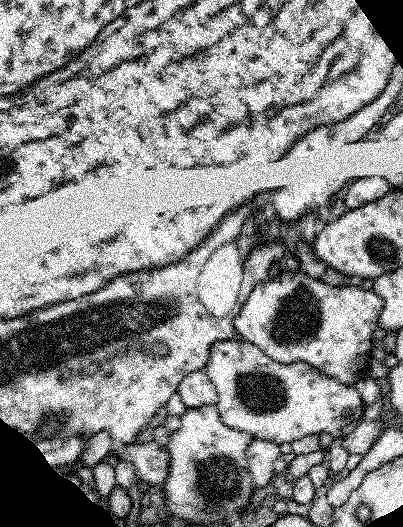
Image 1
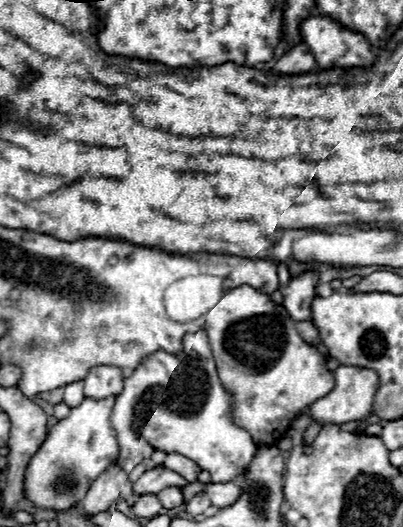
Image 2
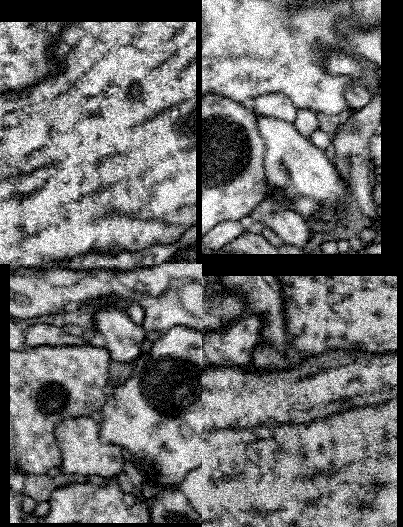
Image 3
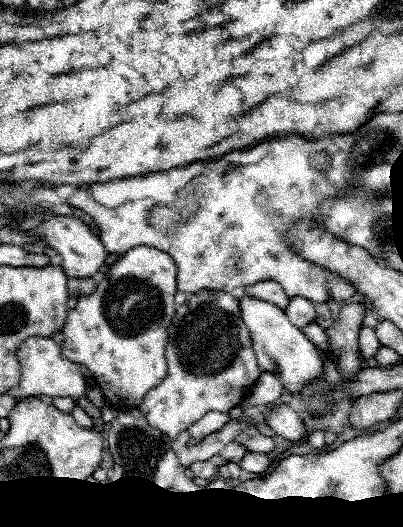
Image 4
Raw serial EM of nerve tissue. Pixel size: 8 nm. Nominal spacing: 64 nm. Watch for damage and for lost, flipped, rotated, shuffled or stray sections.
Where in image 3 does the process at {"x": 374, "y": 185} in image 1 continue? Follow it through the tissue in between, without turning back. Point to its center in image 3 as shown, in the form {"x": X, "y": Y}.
{"x": 43, "y": 335}

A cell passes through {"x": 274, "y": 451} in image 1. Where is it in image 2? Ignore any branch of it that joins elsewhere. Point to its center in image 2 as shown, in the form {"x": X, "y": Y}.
{"x": 115, "y": 482}

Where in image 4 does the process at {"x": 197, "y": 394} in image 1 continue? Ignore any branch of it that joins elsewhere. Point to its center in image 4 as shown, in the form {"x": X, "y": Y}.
{"x": 271, "y": 291}

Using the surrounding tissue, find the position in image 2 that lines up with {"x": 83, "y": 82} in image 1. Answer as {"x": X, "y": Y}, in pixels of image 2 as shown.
{"x": 178, "y": 94}

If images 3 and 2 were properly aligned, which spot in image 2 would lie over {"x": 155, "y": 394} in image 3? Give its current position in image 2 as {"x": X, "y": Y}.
{"x": 271, "y": 351}

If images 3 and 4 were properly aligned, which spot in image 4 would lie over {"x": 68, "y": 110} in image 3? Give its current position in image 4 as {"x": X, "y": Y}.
{"x": 246, "y": 3}

